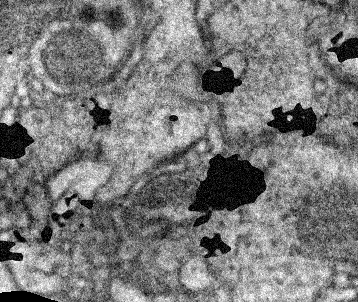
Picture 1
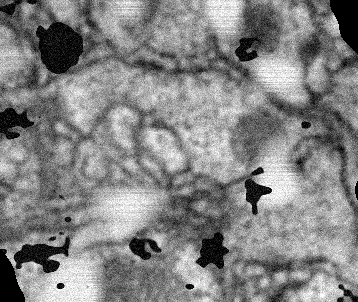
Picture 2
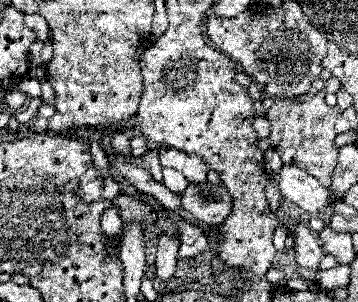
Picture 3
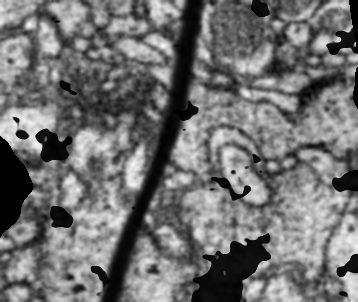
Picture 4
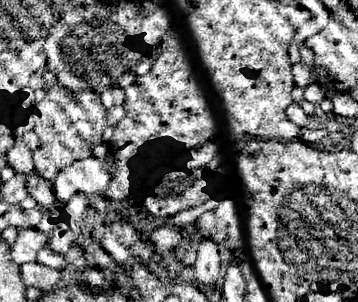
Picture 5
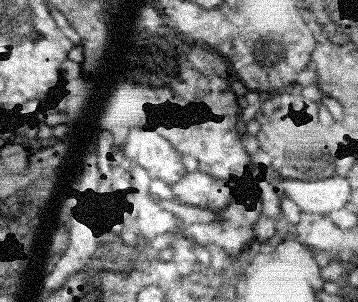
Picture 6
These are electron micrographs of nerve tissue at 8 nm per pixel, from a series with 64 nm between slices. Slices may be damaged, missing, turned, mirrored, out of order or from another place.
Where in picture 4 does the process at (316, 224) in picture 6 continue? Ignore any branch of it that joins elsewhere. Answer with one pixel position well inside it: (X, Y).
(71, 15)

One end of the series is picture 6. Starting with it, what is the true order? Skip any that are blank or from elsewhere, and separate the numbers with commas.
6, 2, 3, 5, 1, 4

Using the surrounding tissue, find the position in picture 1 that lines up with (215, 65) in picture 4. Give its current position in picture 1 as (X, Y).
(106, 83)

